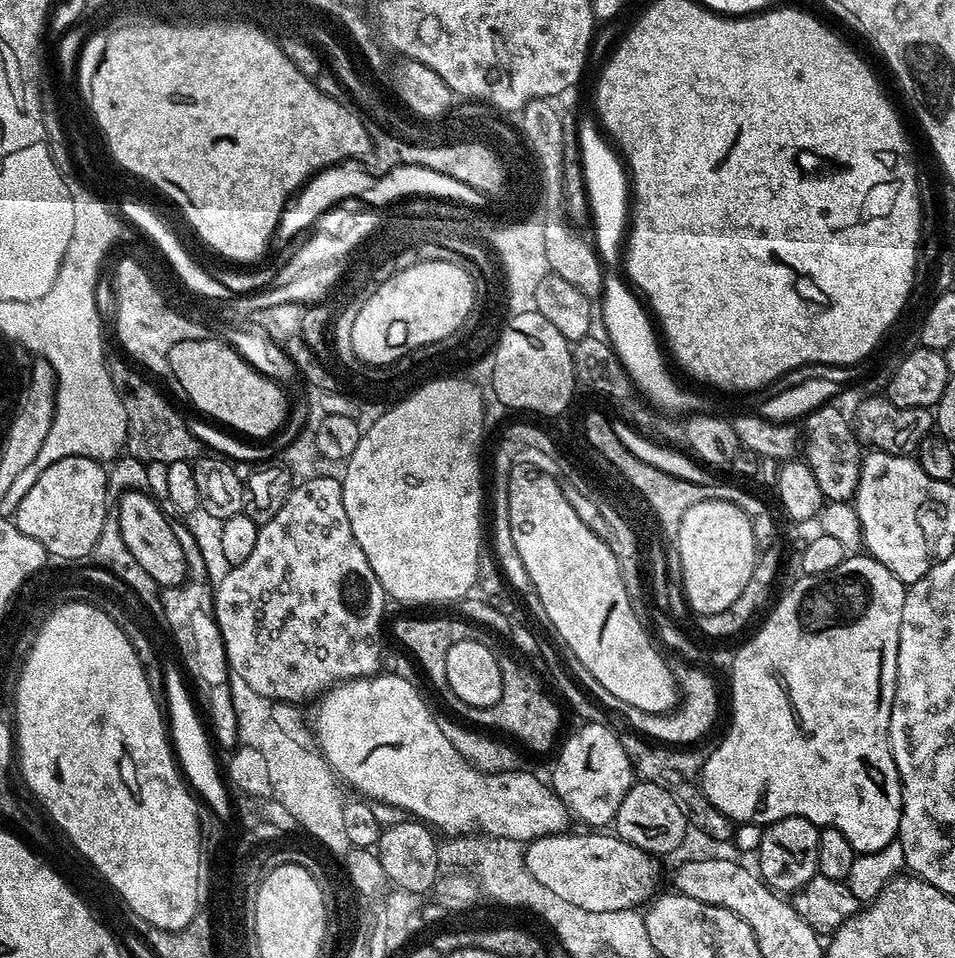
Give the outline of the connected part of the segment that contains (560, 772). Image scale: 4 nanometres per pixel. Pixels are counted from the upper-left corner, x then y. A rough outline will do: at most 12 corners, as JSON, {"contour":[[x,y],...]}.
{"contour":[[584,724],[550,787],[584,824],[611,825],[634,775],[621,737]]}

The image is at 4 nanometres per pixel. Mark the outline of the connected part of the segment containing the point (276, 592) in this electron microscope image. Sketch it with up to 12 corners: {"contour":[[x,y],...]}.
{"contour":[[301,480],[214,588],[231,675],[303,705],[380,668],[340,480]]}

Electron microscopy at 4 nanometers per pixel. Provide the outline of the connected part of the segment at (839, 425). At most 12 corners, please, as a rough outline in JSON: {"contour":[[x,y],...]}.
{"contour":[[849,417],[803,419],[802,456],[825,501],[849,503],[862,450]]}

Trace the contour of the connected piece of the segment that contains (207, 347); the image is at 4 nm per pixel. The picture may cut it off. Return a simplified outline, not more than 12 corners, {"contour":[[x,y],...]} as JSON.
{"contour":[[223,339],[166,368],[197,413],[245,437],[285,423],[285,389]]}

